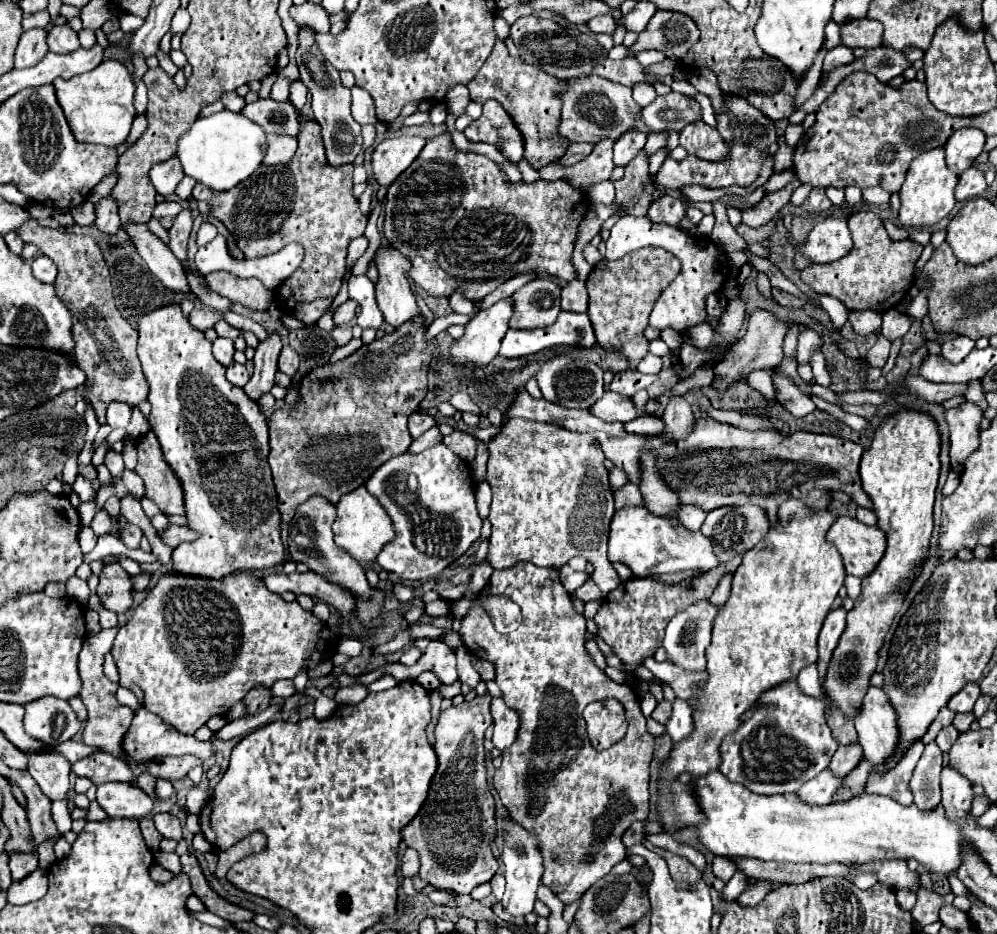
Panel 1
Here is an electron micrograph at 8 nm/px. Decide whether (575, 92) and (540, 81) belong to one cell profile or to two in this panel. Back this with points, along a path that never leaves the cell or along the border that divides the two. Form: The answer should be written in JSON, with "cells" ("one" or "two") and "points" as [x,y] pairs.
{"cells":"two","points":[[565,81],[565,90],[556,94],[561,102],[561,116],[556,131],[557,135],[561,136],[561,139],[569,140],[569,143]]}

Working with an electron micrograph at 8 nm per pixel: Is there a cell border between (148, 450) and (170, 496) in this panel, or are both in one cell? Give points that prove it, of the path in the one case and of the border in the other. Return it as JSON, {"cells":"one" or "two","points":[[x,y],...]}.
{"cells":"one","points":[[155,476]]}

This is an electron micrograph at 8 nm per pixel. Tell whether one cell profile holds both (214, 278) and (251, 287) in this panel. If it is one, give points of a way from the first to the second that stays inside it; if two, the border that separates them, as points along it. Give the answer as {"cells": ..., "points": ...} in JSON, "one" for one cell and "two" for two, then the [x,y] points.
{"cells":"one","points":[[231,289]]}

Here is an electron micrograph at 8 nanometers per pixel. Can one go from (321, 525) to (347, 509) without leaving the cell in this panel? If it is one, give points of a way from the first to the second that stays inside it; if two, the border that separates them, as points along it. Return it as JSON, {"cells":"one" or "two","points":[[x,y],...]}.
{"cells":"two","points":[[335,505],[337,516],[333,523],[334,542],[354,560],[364,565]]}

